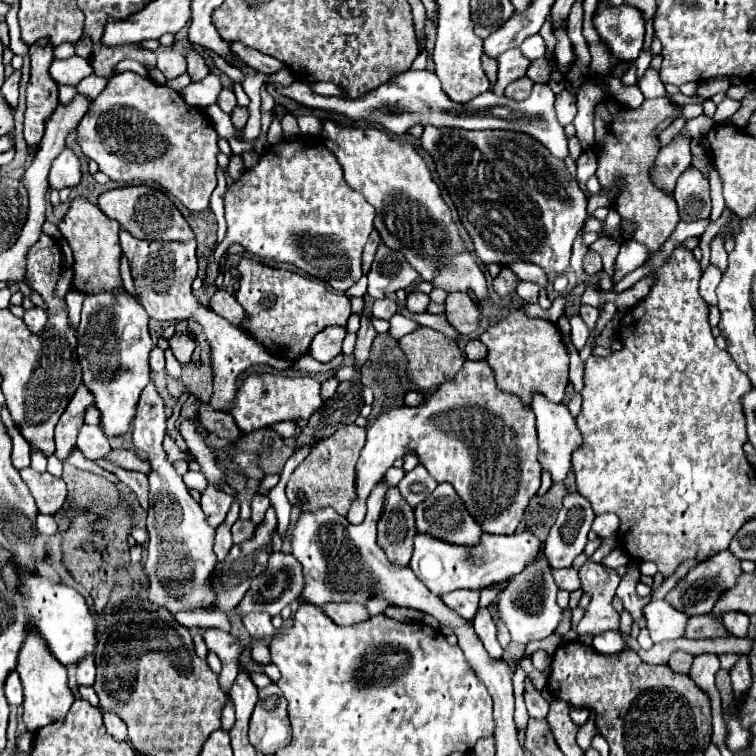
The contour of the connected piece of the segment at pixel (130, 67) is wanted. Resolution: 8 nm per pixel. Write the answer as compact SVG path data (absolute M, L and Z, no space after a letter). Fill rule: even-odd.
M123 60L119 62L115 66L113 74L117 75L125 71L133 71L139 75L142 75L143 77L149 78L148 70L136 60Z

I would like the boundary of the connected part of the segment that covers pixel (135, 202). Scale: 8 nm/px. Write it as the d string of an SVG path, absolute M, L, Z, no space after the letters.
M132 185L118 187L102 193L98 197L98 207L110 219L118 221L122 229L126 229L136 239L156 239L156 241L188 241L194 239L194 233L176 205L166 197L164 191L148 187L148 185Z

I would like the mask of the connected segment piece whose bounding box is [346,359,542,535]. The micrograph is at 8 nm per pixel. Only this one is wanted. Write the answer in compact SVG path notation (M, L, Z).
M468 361L454 381L442 383L418 407L394 407L368 425L368 439L360 453L358 497L348 521L360 525L366 517L366 499L398 457L414 453L418 463L438 481L448 481L486 533L512 535L522 521L528 501L540 487L536 419L518 397L496 387L486 361Z

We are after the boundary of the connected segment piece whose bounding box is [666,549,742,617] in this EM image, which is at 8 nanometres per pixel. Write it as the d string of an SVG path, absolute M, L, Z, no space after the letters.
M726 549L726 551L720 551L716 553L714 557L702 561L700 565L696 565L684 579L678 581L678 585L668 591L666 595L666 601L676 607L678 611L686 613L688 617L694 617L694 615L706 615L710 613L712 605L716 603L718 595L722 595L722 591L728 591L734 587L738 575L742 575L742 569L740 569L740 561Z

